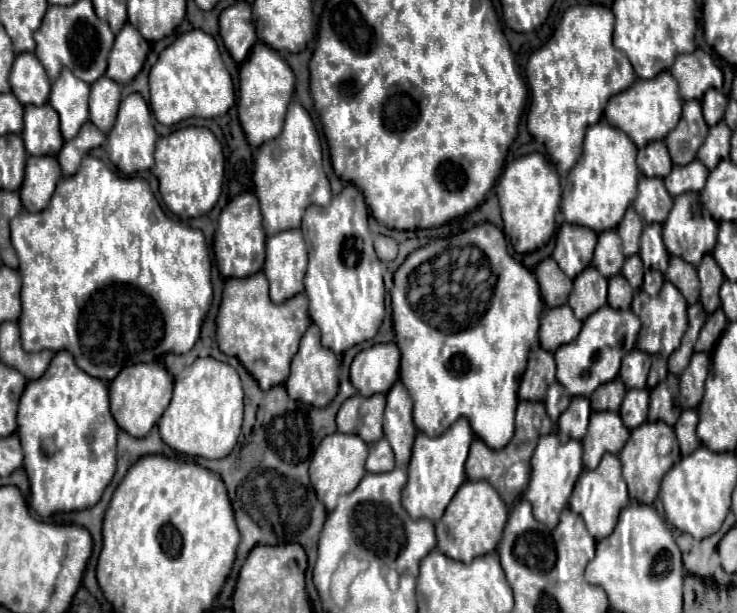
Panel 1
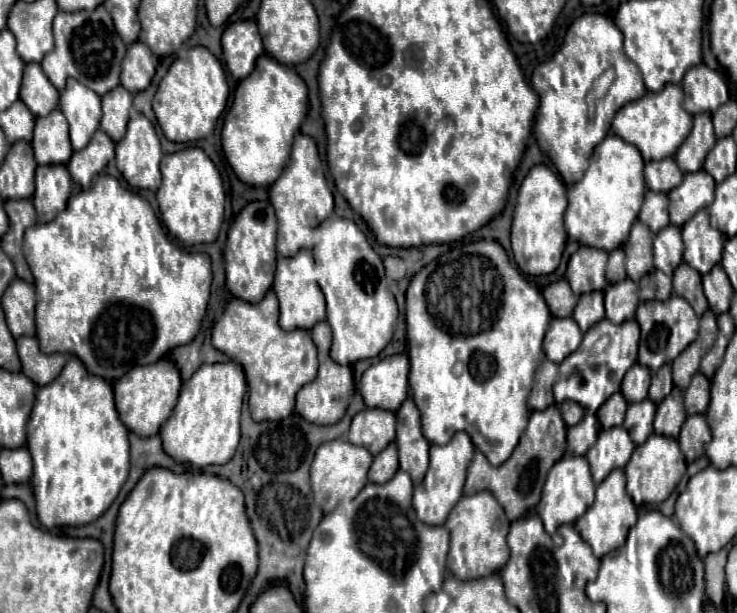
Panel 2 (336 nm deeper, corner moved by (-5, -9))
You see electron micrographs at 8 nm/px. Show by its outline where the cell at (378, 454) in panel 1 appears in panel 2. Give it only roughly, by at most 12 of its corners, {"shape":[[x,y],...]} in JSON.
{"shape":[[396,445],[374,457],[368,481],[386,483],[398,471]]}

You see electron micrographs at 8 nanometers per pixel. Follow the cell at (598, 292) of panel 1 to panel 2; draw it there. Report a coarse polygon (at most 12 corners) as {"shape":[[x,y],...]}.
{"shape":[[584,293],[572,317],[582,331],[604,319],[604,293]]}

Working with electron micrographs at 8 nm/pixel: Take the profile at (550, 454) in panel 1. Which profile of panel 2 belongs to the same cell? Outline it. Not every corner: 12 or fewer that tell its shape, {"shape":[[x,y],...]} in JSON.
{"shape":[[564,455],[536,505],[554,535],[592,505],[586,457]]}

